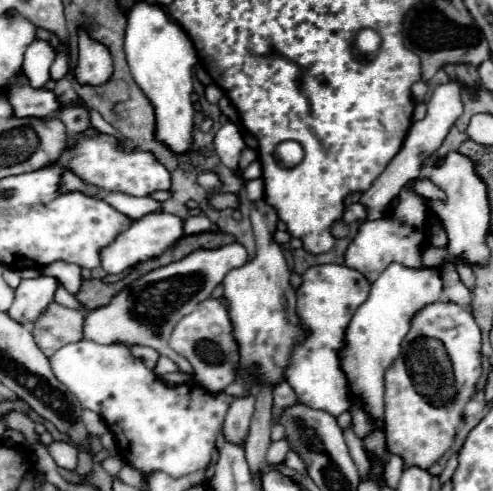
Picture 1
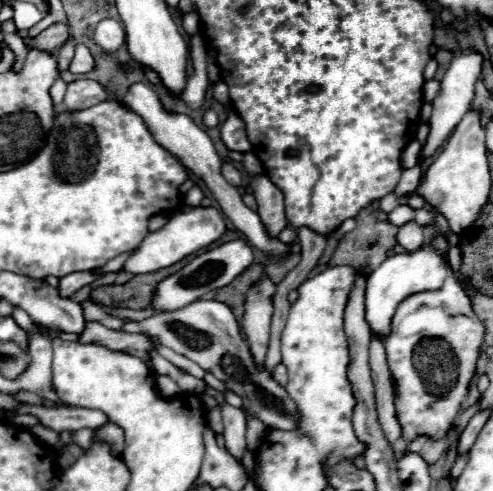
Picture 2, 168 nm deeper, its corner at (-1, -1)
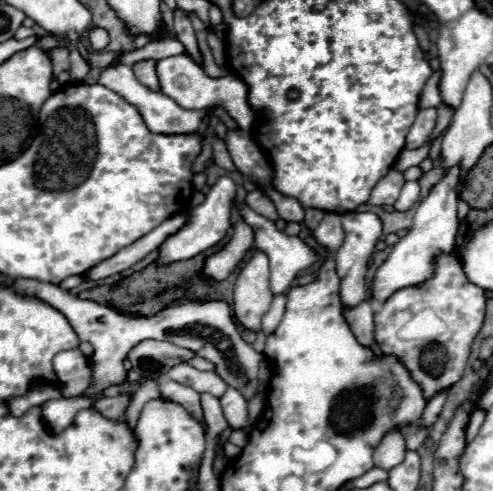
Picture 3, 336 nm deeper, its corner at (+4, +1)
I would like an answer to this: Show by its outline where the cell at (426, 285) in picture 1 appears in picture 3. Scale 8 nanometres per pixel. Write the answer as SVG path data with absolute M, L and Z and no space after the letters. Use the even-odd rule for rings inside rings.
M450 168L442 176L442 180L430 190L428 198L420 202L420 206L416 208L416 214L414 214L414 226L408 230L408 234L404 238L400 238L400 242L392 248L390 256L384 260L384 264L374 274L372 288L370 288L372 300L382 304L396 290L400 290L404 286L418 286L418 284L430 280L430 276L434 274L436 256L440 256L448 250L452 252L454 242L456 242L456 234L458 234L456 184L458 184L458 168Z

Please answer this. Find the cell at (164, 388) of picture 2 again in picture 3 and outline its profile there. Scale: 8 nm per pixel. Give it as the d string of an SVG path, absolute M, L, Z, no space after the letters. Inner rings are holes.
M154 378L144 380L144 384L140 384L140 388L134 392L132 402L128 404L128 410L122 416L122 420L128 422L128 428L134 428L136 426L136 420L138 420L138 414L140 414L142 406L148 400L154 400L154 398L160 398L160 382L154 380Z

